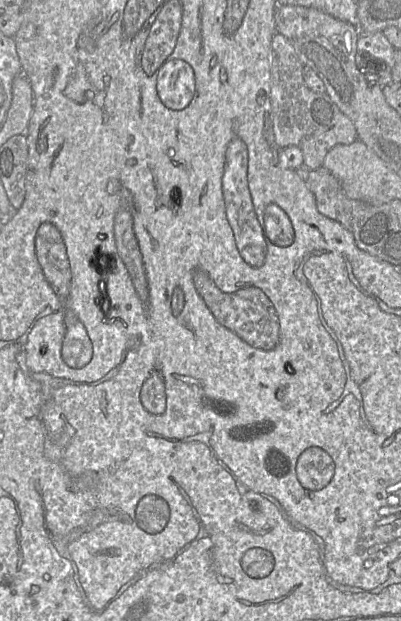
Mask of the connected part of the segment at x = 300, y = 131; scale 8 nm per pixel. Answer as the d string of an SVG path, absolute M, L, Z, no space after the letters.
M276 33L273 36L271 43L271 109L272 109L272 127L275 137L275 141L280 149L284 149L289 146L296 146L301 149L304 157L303 167L305 172L318 169L322 167L326 154L336 145L350 145L358 140L357 131L353 122L338 108L338 106L330 99L327 93L315 93L309 89L303 79L303 64L300 62L297 53L292 44L286 37L280 33Z

